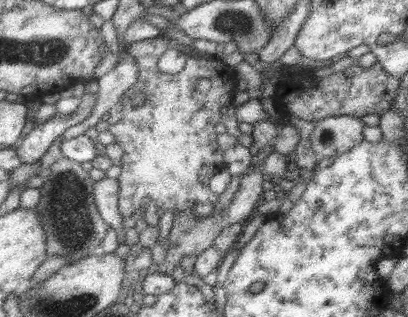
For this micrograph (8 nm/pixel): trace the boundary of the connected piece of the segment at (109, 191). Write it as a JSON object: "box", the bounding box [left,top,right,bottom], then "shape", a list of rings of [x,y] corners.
{"box":[95,177,127,245],"shape":[[[105,177],[99,180],[95,186],[95,198],[101,216],[115,230],[118,244],[123,245],[127,234],[123,227],[126,218],[119,210],[120,191],[117,179]]]}

